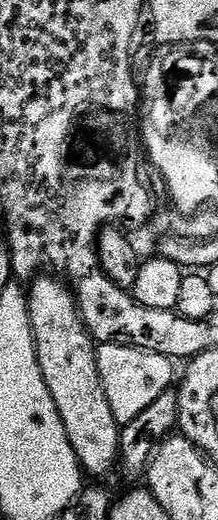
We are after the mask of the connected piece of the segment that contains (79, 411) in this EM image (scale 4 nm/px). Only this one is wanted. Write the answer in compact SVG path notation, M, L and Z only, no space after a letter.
M41 276L35 277L28 286L30 323L32 324L32 332L34 333L34 343L36 344L36 356L38 357L38 363L40 364L40 372L44 376L44 384L48 384L48 392L52 392L52 400L56 400L56 412L60 412L60 420L64 420L64 432L68 432L68 440L76 452L78 462L82 465L83 471L85 471L87 475L102 474L113 464L113 462L115 464L119 461L120 427L116 420L116 416L112 416L112 407L108 405L108 396L104 396L104 384L100 384L100 368L96 364L96 356L98 355L96 343L90 334L90 329L84 324L82 314L78 311L78 300L74 297L74 291L69 285L66 287L65 284L61 282L61 280L63 281L61 277L50 277L54 278L41 278Z

